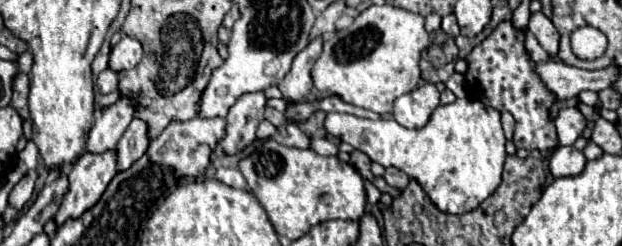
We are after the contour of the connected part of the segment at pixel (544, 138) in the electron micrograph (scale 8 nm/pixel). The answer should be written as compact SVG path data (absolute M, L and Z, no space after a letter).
M501 21L495 31L479 43L467 55L467 73L465 73L465 91L481 101L485 107L501 107L509 111L515 119L513 143L517 149L527 151L545 151L559 147L553 119L549 115L551 105L557 101L557 95L547 89L535 71L535 61L525 49L525 29L513 27L511 21Z

